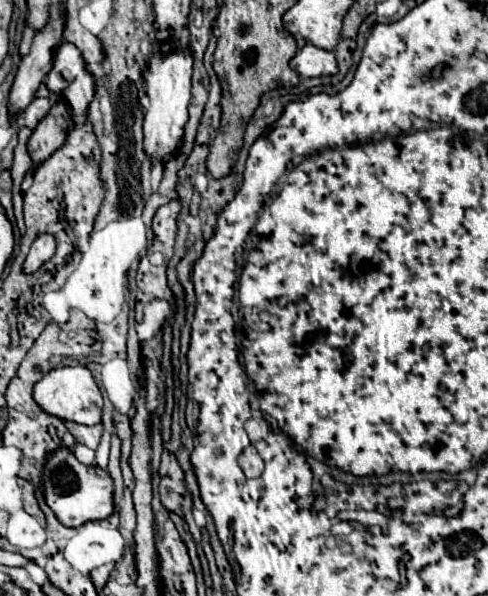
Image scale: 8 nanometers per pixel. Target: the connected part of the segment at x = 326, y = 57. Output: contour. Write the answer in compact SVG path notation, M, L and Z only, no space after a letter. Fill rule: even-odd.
M305 43L289 65L303 77L321 77L337 73L335 55L331 51L315 47L313 43Z

